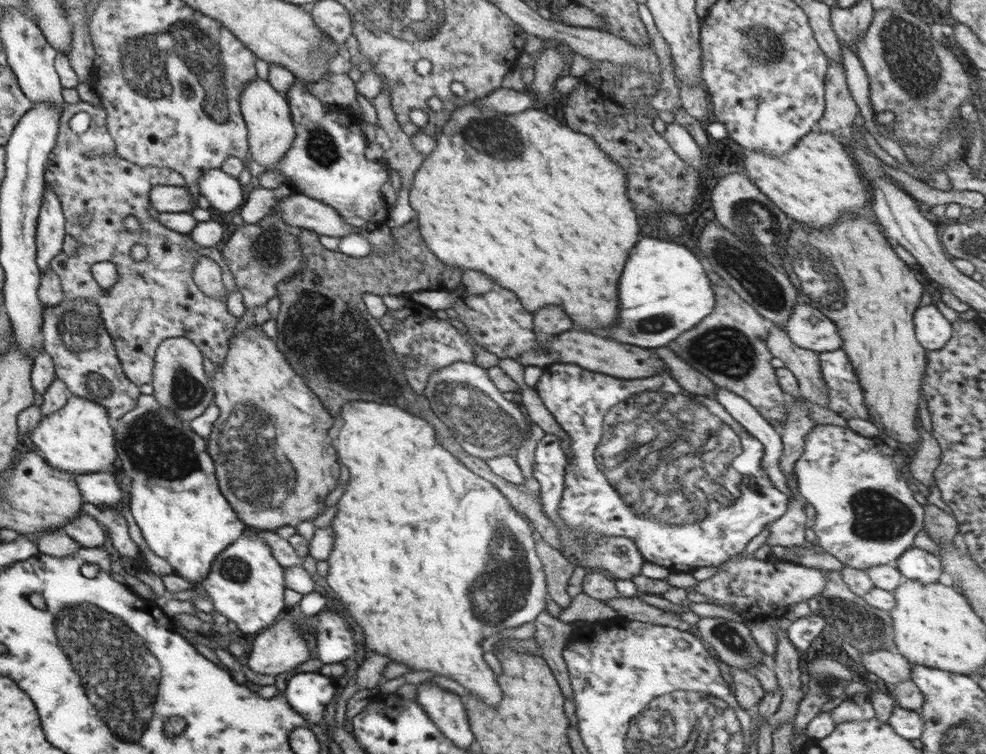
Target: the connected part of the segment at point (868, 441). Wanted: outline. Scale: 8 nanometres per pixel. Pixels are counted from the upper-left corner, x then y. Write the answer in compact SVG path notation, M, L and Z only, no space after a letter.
M832 424L817 425L807 437L804 453L802 457L796 461L796 464L794 464L793 474L796 476L797 488L800 494L806 498L807 502L812 504L816 509L817 514L814 518L815 524L812 526L812 530L816 533L819 546L836 557L845 566L864 571L866 568L887 565L888 562L898 561L907 549L913 548L916 533L924 529L925 506L923 501L913 494L912 490L910 490L909 482L907 482L907 480L903 478L903 474L900 473L900 470L902 470L902 467L906 464L904 459L905 456L902 450L889 448L879 437L870 438L861 436L849 427L842 428Z

